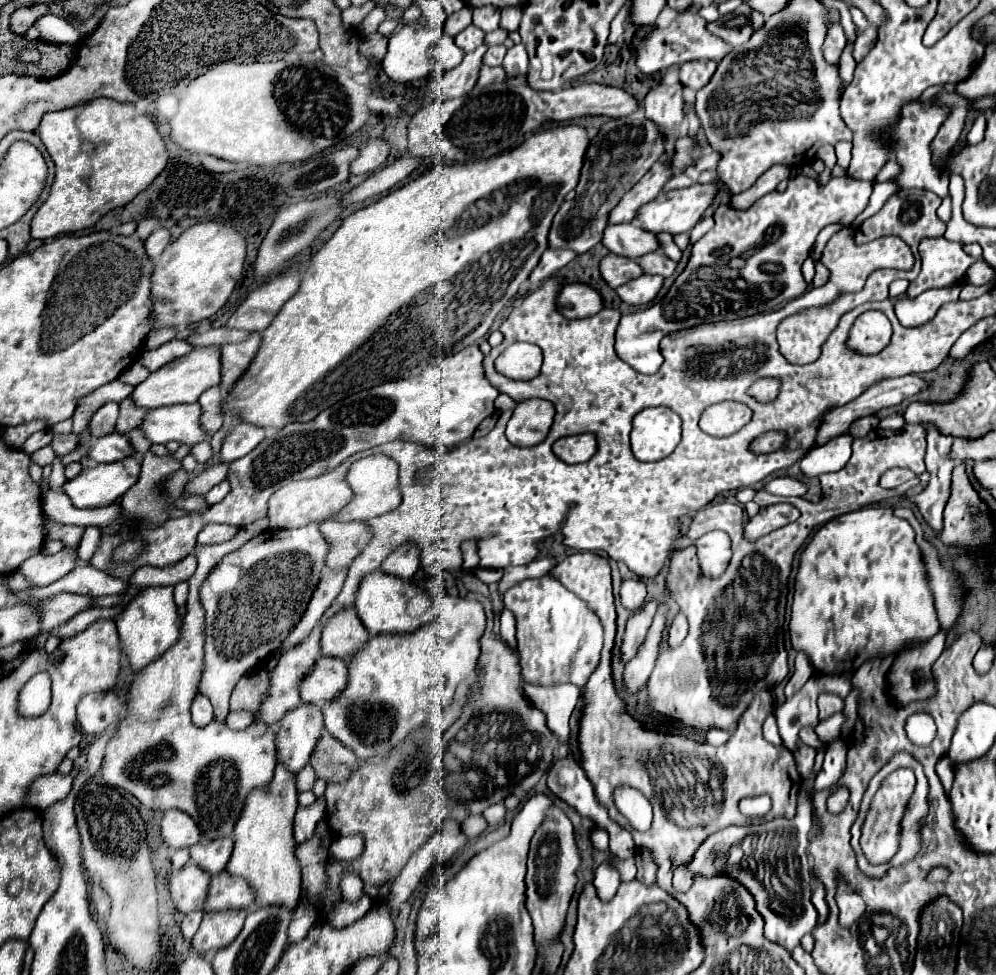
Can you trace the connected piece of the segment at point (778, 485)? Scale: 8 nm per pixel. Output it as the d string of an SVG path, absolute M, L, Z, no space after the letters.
M776 478L776 480L770 480L766 486L764 486L770 494L783 496L783 494L790 494L790 496L801 497L807 492L807 486L804 486L802 482L798 480L792 480L792 478Z

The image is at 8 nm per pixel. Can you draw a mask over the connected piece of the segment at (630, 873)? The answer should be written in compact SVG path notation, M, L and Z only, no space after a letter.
M611 855L610 862L612 862L612 864L618 868L622 882L631 882L635 879L637 868L634 858L622 860L616 856Z

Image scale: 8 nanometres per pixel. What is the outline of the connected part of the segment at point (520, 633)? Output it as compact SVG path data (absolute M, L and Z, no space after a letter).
M554 576L526 578L504 593L504 607L516 618L516 650L522 678L528 684L554 686L570 682L578 688L594 672L603 647L603 627L599 618L580 598L564 590Z

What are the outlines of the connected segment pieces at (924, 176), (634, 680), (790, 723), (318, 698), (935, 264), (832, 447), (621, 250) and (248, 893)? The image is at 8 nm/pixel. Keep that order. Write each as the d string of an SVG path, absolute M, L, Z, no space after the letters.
M910 102L902 108L902 118L890 130L890 138L896 142L896 158L902 167L900 175L895 180L899 190L918 188L936 192L940 198L948 196L948 172L940 172L930 164L930 142L934 140L940 124L946 120L948 108L936 106L930 102Z
M660 606L658 612L656 612L656 616L654 616L654 622L652 622L652 626L648 630L646 640L638 648L638 656L634 656L624 666L622 686L628 692L628 696L634 696L634 694L638 694L642 690L642 686L646 684L646 680L648 680L652 668L654 668L654 662L656 662L656 656L658 656L658 642L660 642L662 630L666 626L664 612L666 612L664 606Z
M836 674L836 676L814 676L808 680L806 686L798 690L794 698L788 698L784 704L776 706L772 710L772 716L778 724L780 736L784 742L790 742L790 750L798 744L798 732L804 726L816 726L818 724L818 708L816 698L824 690L838 690L840 698L846 698L852 690L850 676Z
M322 656L314 662L314 668L300 680L302 702L318 704L336 698L346 686L346 662L330 656Z
M926 238L920 242L920 258L922 268L914 282L908 286L908 296L916 298L924 290L930 288L944 288L954 284L964 276L970 264L976 262L976 258L968 256L962 250L962 242L952 242L942 238Z
M844 434L838 438L832 438L830 442L814 448L810 456L800 464L800 470L806 478L818 478L820 474L838 472L846 466L852 454L852 436Z
M608 224L602 244L618 256L640 258L648 252L658 250L658 242L652 232L642 232L636 224Z
M226 870L216 874L210 882L204 912L222 912L234 908L250 908L254 904L254 894L242 878L230 876Z

